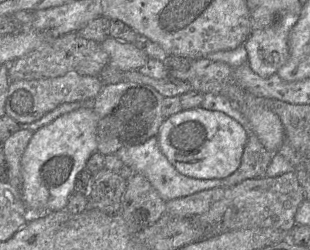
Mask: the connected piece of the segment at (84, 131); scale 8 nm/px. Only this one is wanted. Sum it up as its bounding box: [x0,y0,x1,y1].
[19,108,97,218]

